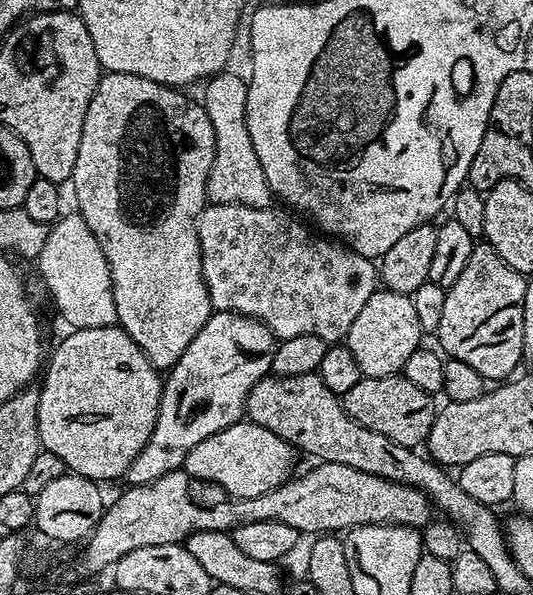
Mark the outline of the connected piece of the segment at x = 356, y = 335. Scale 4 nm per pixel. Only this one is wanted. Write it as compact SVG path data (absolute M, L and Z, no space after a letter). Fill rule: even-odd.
M380 288L361 307L357 319L353 319L353 327L349 327L345 343L349 351L353 351L353 359L357 359L357 367L361 367L365 377L394 377L402 374L405 359L413 355L413 351L421 348L421 339L425 334L417 323L417 311L413 311L410 296L405 293L394 293Z

